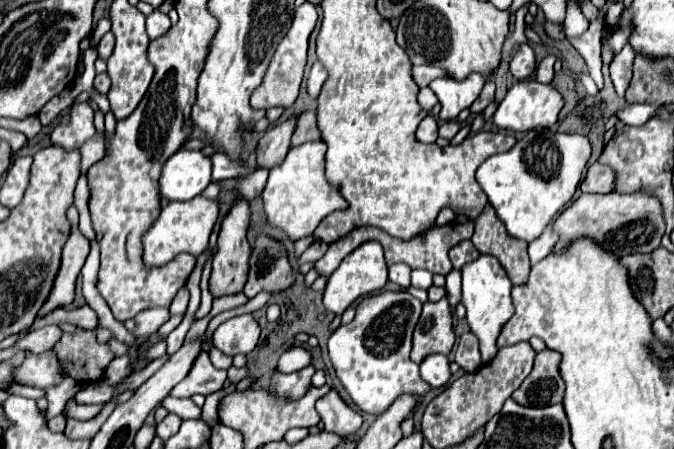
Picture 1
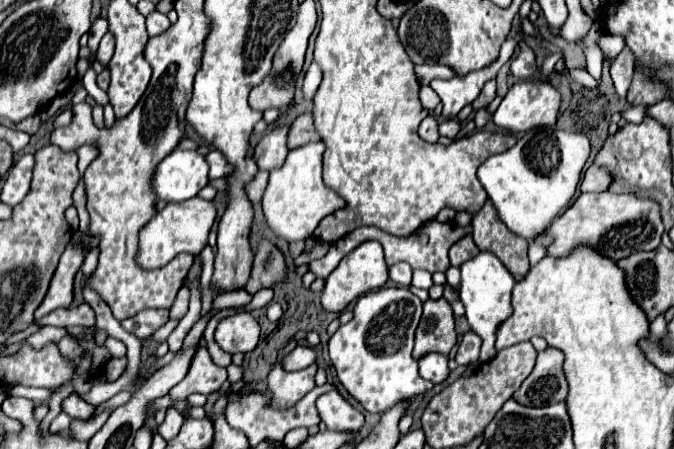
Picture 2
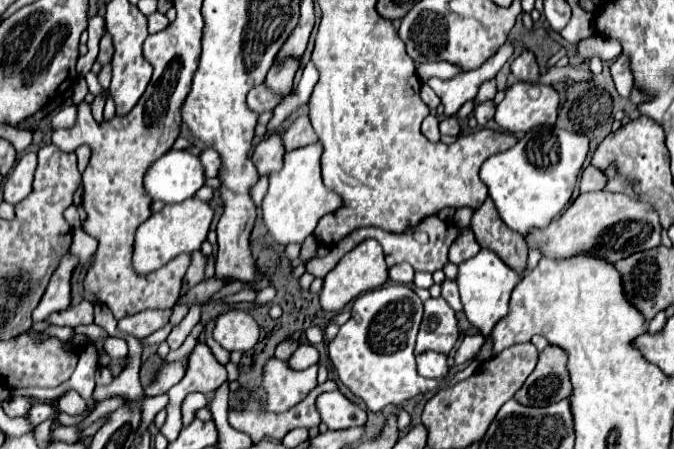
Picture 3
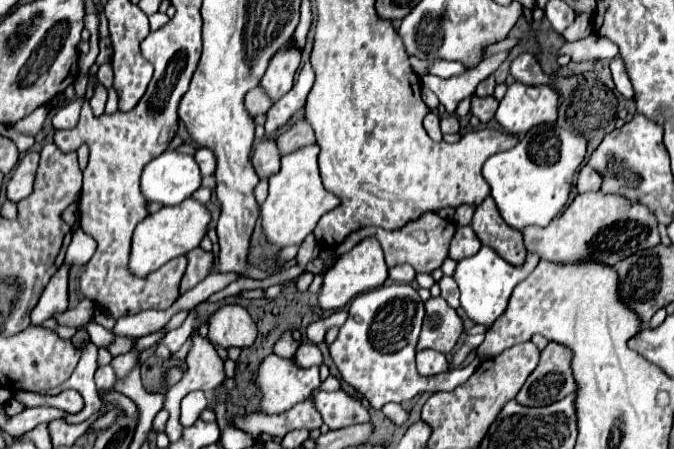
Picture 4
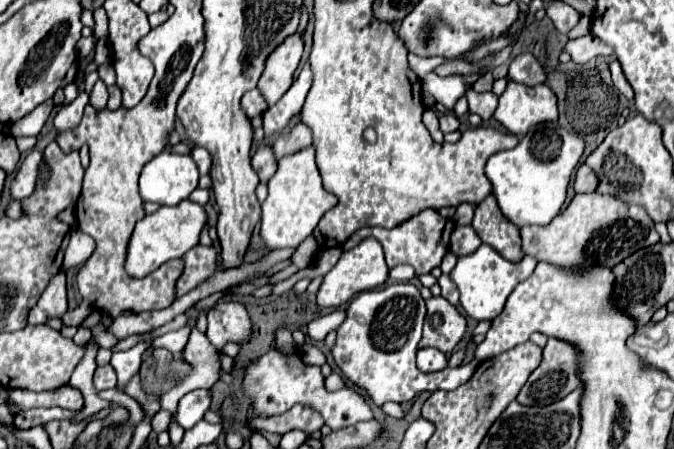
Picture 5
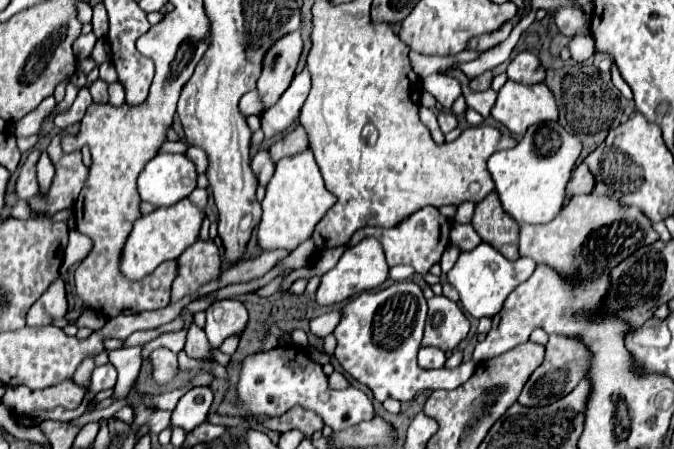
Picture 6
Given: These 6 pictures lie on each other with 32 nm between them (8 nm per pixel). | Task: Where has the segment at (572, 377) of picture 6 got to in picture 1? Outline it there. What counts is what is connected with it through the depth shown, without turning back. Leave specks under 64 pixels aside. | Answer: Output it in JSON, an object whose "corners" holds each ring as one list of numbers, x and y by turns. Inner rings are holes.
{"corners":[[542,350,536,354,534,368,522,386,512,394,520,406,544,408,560,404,564,398,564,380,558,372,560,354,554,350]]}

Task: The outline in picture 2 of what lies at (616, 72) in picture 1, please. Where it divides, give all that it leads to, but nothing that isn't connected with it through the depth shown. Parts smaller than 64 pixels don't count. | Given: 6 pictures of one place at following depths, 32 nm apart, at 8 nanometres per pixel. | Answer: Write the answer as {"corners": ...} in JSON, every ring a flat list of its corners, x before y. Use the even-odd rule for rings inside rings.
{"corners":[[626,48,612,60,610,64,610,76,614,80,614,88,618,92,618,96,626,96,630,82,632,82,632,52,628,52]]}

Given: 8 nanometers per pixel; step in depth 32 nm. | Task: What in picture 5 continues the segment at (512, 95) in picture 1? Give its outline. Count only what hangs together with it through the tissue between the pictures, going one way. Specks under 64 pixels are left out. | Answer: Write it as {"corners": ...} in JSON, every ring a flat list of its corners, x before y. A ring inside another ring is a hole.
{"corners":[[508,82,494,118,510,134,524,136,536,124,558,120,556,94,546,84,524,86,518,82]]}

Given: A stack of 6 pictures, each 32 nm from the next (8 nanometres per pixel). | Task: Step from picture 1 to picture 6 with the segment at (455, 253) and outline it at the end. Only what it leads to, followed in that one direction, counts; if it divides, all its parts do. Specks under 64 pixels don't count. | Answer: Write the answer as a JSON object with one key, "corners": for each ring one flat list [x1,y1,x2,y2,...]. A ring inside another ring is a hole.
{"corners":[[454,224,452,228,452,246,456,246,460,252,474,250,480,244,480,236,472,228,472,224]]}

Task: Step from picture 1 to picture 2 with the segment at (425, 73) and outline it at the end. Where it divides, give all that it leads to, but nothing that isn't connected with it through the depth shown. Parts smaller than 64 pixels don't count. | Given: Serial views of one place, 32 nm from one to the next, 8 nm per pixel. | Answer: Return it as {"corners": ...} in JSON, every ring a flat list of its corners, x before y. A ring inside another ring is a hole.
{"corners":[[422,64,414,68,416,78,420,84,430,84,434,78,454,78,454,72,446,66,436,66,436,64]]}

